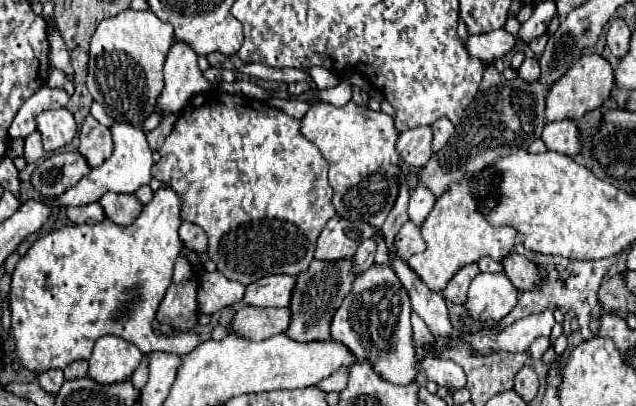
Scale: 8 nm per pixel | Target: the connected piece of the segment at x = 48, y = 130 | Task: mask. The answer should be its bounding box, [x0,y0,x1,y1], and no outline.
[36,109,76,151]

